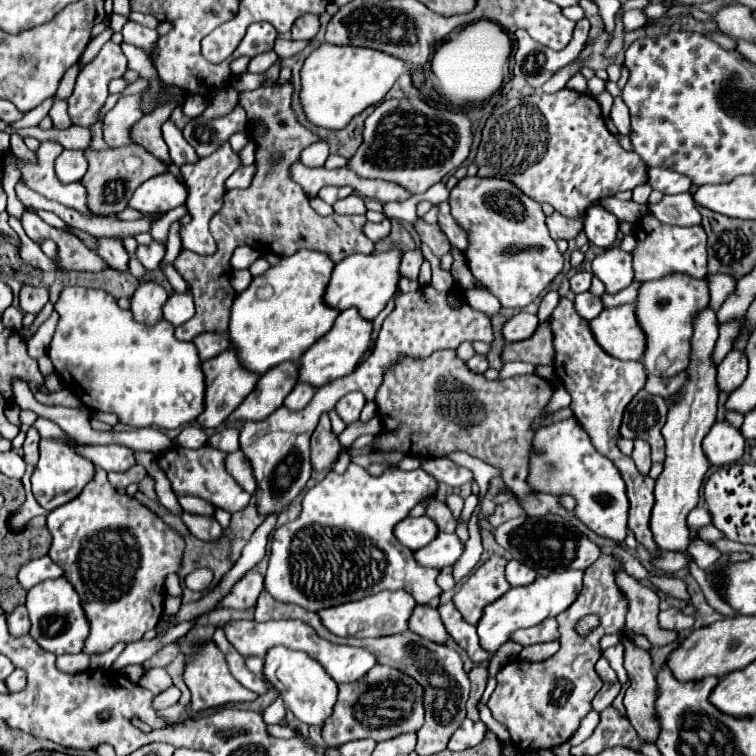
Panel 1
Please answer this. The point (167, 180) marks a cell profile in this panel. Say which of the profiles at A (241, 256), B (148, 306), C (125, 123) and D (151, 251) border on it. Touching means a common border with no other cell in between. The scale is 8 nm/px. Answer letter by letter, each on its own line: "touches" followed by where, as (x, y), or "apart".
A: apart
B: apart
C: apart
D: apart

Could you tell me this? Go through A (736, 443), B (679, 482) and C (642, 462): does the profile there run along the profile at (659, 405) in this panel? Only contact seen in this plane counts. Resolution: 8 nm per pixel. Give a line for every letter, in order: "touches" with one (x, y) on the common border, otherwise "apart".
A: apart
B: touches (662, 434)
C: touches (649, 446)

